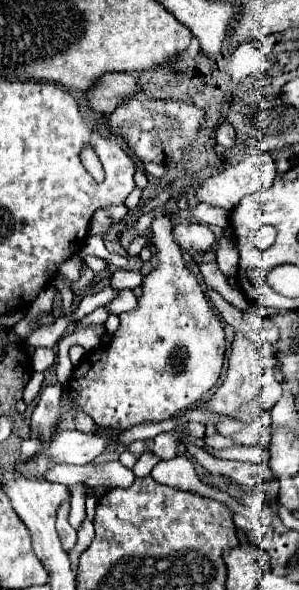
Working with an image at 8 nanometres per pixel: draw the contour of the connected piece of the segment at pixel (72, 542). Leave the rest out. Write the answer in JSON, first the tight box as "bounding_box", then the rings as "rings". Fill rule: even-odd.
{"bounding_box":[56,502,76,550],"rings":[[[62,502],[58,508],[58,520],[56,520],[56,528],[62,540],[64,550],[72,550],[76,546],[76,530],[68,524],[68,510],[70,510],[70,502]]]}

